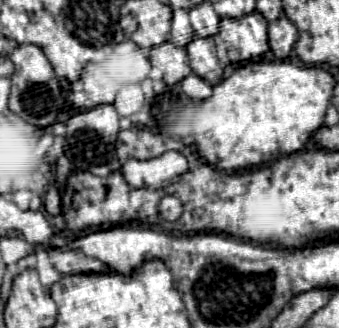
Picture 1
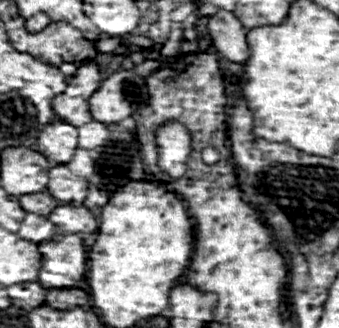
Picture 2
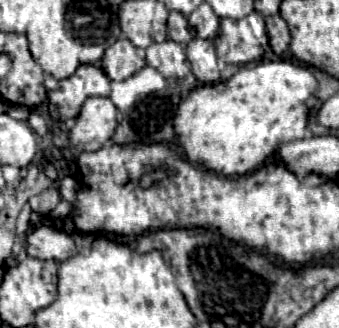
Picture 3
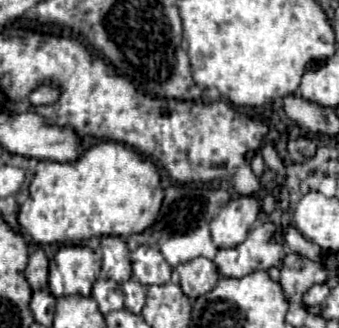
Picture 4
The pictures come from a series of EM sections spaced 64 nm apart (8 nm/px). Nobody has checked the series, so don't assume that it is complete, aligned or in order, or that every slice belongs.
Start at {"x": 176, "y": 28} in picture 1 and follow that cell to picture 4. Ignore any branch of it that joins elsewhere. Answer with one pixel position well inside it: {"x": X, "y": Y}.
{"x": 133, "y": 295}

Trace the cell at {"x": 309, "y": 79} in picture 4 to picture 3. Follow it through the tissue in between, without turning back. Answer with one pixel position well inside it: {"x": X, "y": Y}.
{"x": 32, "y": 284}

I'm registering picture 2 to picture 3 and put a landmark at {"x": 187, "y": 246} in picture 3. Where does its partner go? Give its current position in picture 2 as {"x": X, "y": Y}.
{"x": 252, "y": 164}

